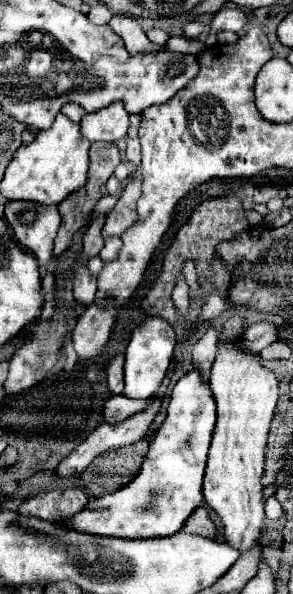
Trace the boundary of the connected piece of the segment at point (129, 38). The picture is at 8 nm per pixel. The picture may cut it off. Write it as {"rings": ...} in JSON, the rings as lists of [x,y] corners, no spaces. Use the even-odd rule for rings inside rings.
{"rings":[[[113,17],[109,21],[109,25],[113,27],[113,31],[117,35],[121,35],[121,39],[125,41],[125,47],[129,47],[129,51],[133,51],[133,53],[150,53],[165,50],[164,45],[151,43],[147,39],[145,31],[141,29],[141,25],[131,17]]]}

